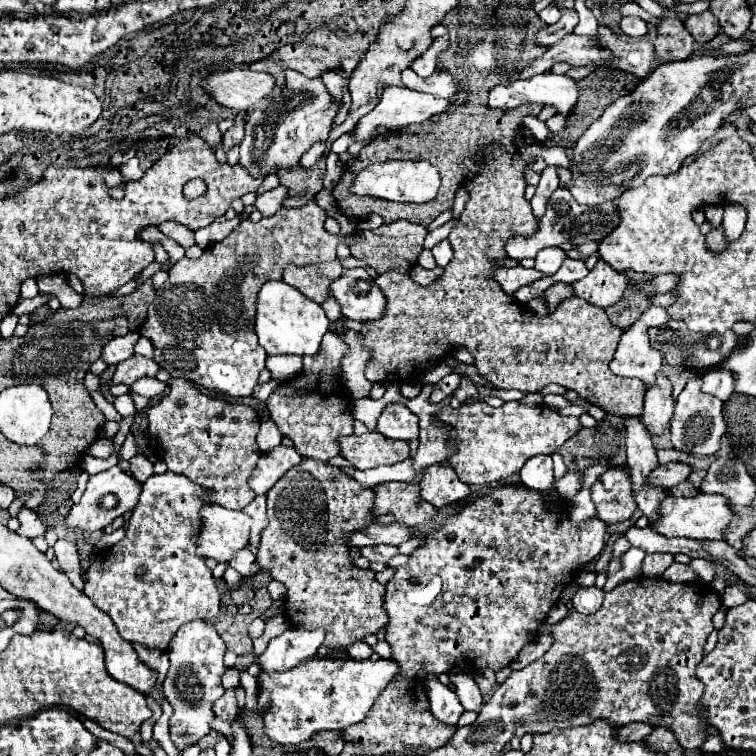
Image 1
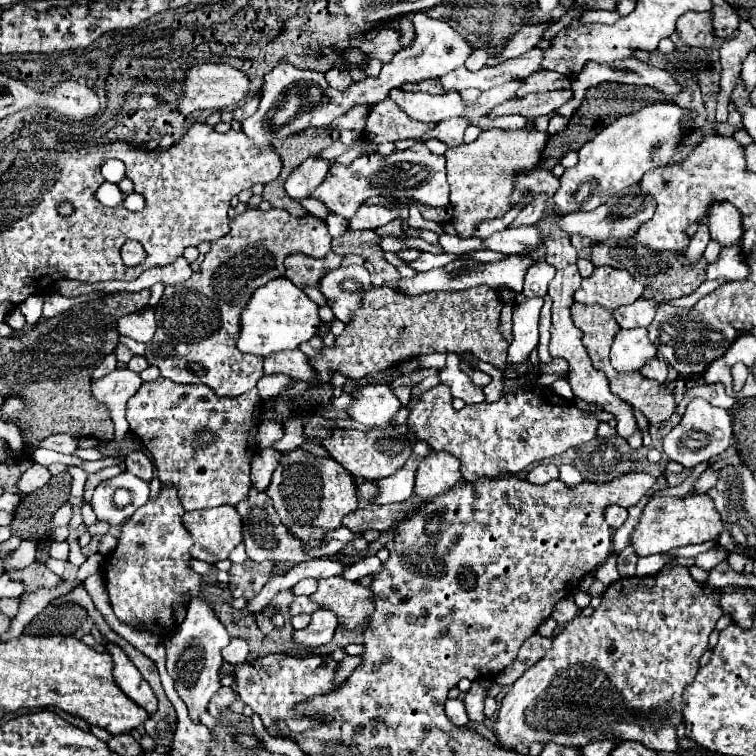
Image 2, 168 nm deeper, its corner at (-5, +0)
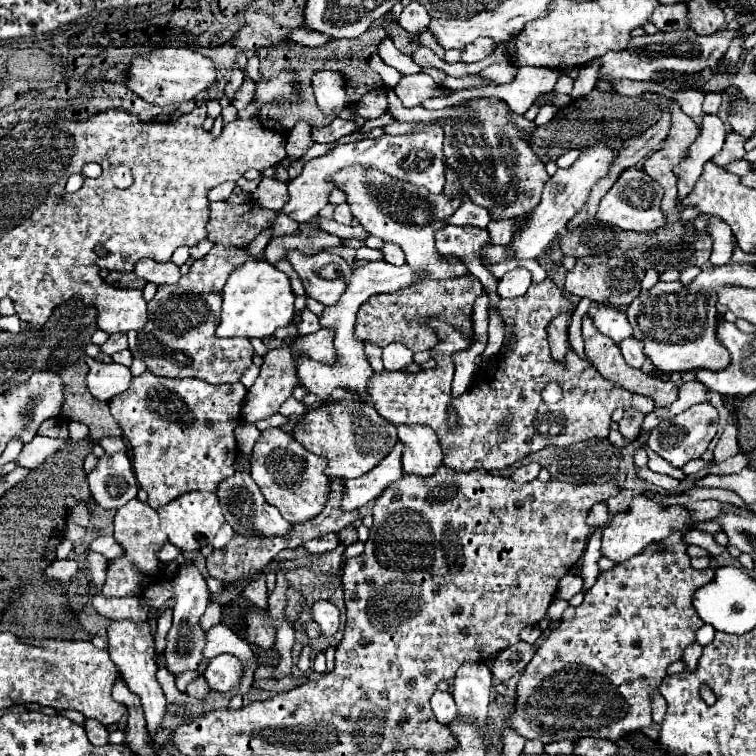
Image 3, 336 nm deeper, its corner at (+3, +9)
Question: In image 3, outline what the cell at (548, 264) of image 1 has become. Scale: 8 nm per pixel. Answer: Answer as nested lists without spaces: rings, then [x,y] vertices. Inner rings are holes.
[[[517,267],[499,279],[499,295],[501,297],[519,297],[519,295],[527,293],[529,285],[531,285],[531,273],[525,267]]]

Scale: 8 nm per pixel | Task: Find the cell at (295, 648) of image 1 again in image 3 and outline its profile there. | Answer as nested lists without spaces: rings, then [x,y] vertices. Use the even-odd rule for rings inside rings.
[[[315,601],[309,609],[313,621],[319,625],[321,635],[331,637],[339,627],[339,609],[331,601]]]

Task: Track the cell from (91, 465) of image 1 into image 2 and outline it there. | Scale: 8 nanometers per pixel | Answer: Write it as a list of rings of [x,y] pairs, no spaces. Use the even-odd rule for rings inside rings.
[[[167,378],[143,382],[127,402],[127,422],[151,452],[163,486],[175,486],[185,510],[213,508],[245,500],[251,488],[249,466],[255,456],[261,398],[249,390],[239,398],[219,398],[203,384],[175,384]]]

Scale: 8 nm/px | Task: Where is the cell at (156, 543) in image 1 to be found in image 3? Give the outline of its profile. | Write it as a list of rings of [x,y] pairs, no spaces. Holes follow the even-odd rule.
[[[137,497],[131,499],[121,509],[117,509],[115,519],[113,519],[113,525],[115,525],[113,537],[123,547],[125,553],[121,557],[109,561],[107,581],[103,585],[103,595],[107,599],[127,597],[127,595],[129,597],[141,597],[143,591],[153,581],[157,581],[159,575],[161,575],[161,561],[159,561],[157,553],[161,551],[163,543],[169,541],[169,537],[159,527],[159,513],[151,505],[139,501]]]

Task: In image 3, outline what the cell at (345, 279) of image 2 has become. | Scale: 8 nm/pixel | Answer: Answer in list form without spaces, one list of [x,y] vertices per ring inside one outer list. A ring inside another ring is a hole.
[[[323,251],[317,255],[289,253],[287,259],[299,273],[305,293],[311,299],[329,307],[339,303],[339,297],[347,289],[347,279],[353,273],[343,257]]]

